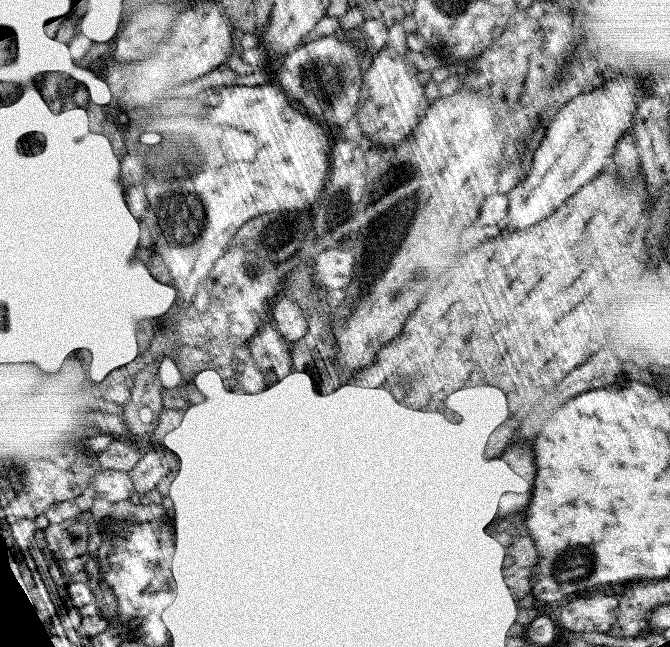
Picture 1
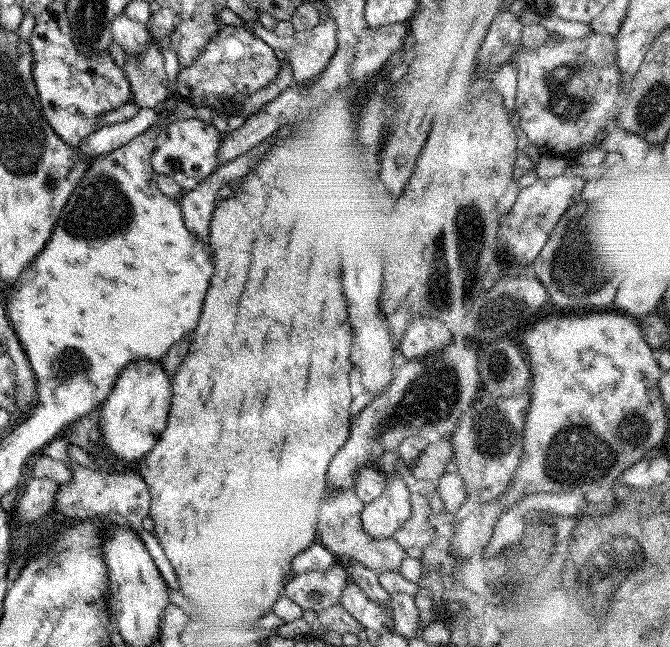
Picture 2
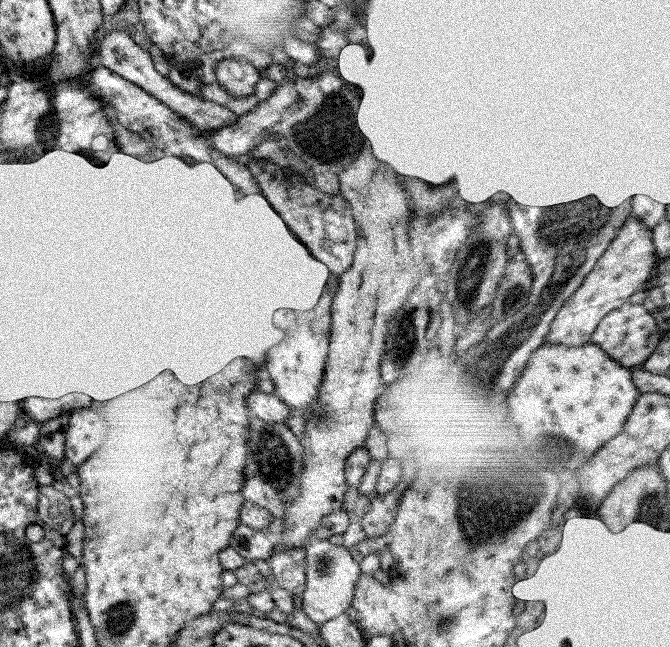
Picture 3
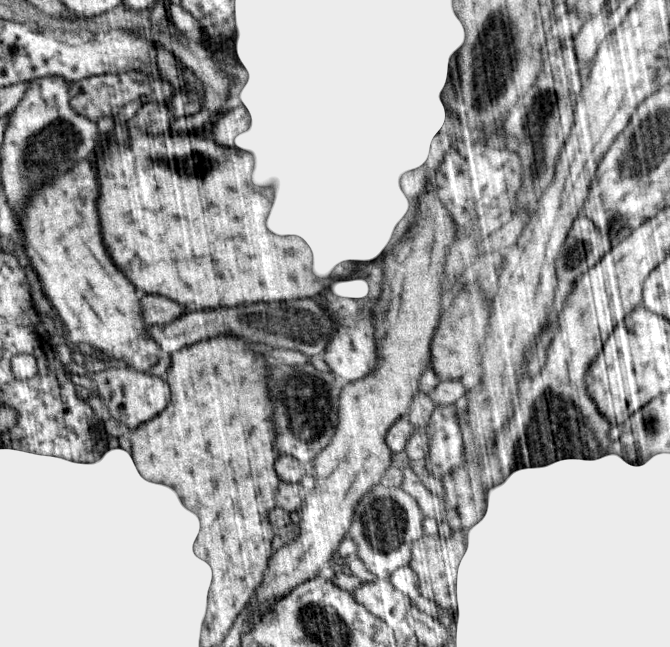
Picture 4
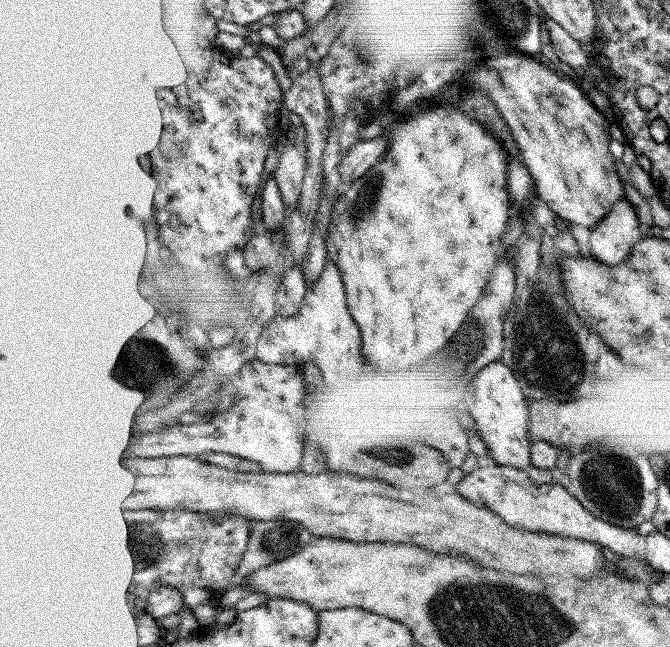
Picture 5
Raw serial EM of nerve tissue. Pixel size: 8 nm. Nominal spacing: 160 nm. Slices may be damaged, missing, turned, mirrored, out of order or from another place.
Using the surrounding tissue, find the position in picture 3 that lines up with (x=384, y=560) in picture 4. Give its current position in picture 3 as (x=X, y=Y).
(x=326, y=600)

